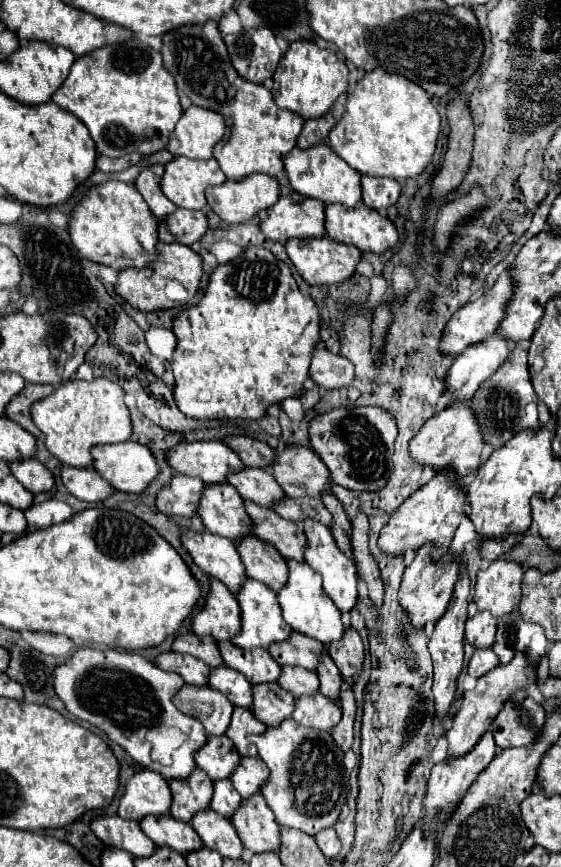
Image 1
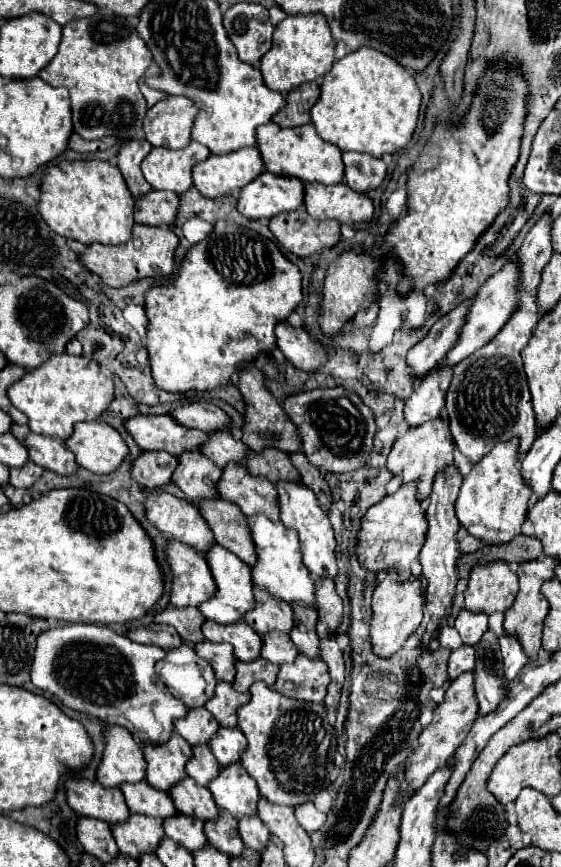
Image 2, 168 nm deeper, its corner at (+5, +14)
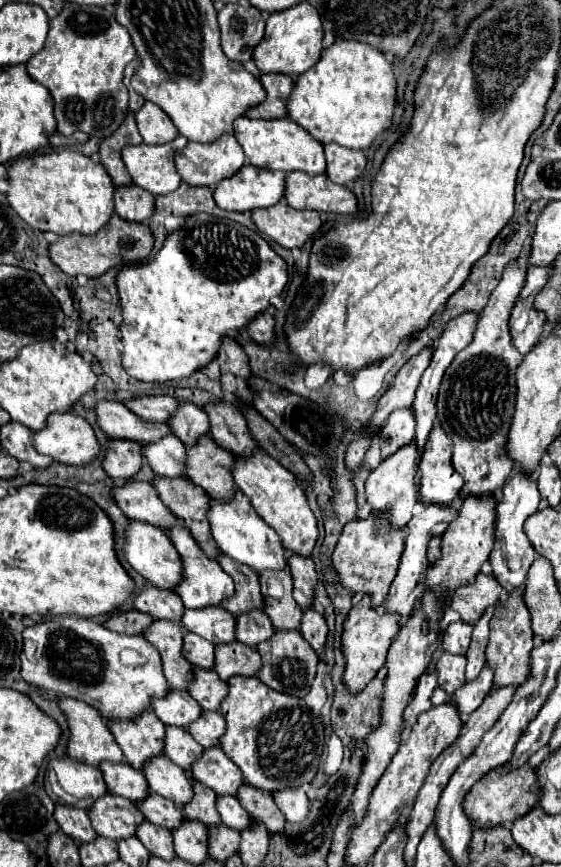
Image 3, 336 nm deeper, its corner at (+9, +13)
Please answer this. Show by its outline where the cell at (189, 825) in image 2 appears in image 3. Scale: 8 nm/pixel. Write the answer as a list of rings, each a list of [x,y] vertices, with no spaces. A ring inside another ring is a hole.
[[[149,793],[145,799],[137,803],[137,809],[143,813],[143,817],[155,825],[167,827],[169,831],[175,829],[183,821],[183,813],[171,803],[169,799],[163,799],[155,793]]]

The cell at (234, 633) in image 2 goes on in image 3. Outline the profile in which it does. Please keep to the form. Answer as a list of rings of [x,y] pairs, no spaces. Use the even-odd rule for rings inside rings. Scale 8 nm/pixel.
[[[203,607],[199,611],[185,609],[183,627],[211,641],[213,645],[235,641],[235,617],[223,607]]]

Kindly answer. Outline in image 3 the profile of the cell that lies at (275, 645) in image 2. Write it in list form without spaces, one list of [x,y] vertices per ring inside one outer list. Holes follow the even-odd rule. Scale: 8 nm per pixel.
[[[247,611],[247,615],[235,617],[235,637],[237,641],[255,647],[257,643],[269,639],[275,627],[265,611]]]

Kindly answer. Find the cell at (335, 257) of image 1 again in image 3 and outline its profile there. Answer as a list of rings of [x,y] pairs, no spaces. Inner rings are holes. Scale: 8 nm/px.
[[[283,199],[275,207],[261,207],[251,211],[251,219],[259,231],[285,249],[301,247],[321,227],[321,217],[317,211],[291,209],[287,203],[283,203]]]

